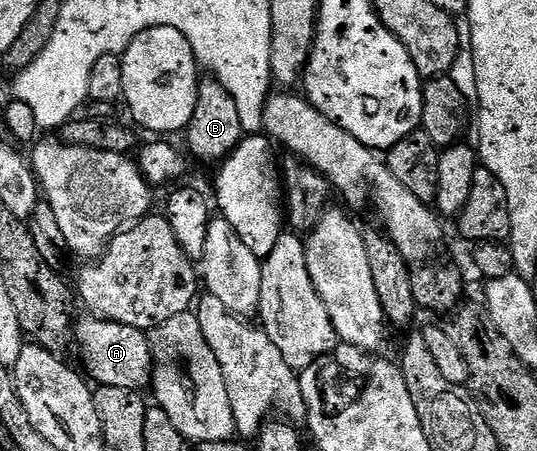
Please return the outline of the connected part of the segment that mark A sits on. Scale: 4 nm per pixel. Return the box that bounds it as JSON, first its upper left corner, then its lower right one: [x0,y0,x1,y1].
[76,316,154,390]

